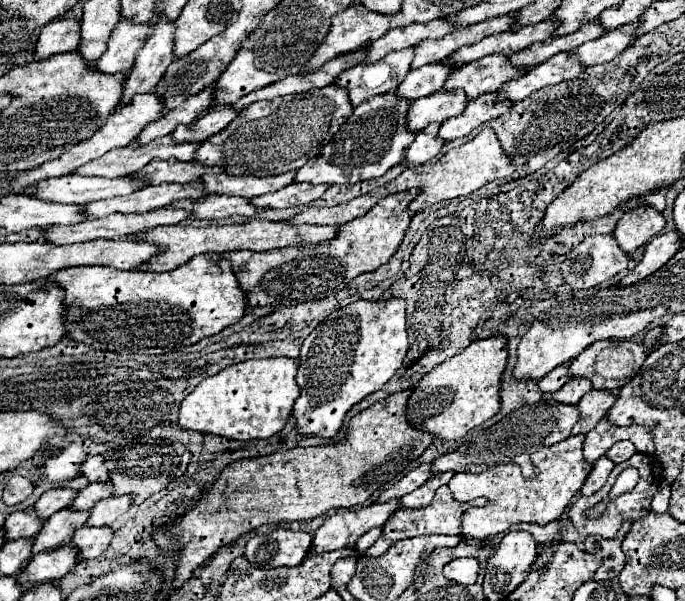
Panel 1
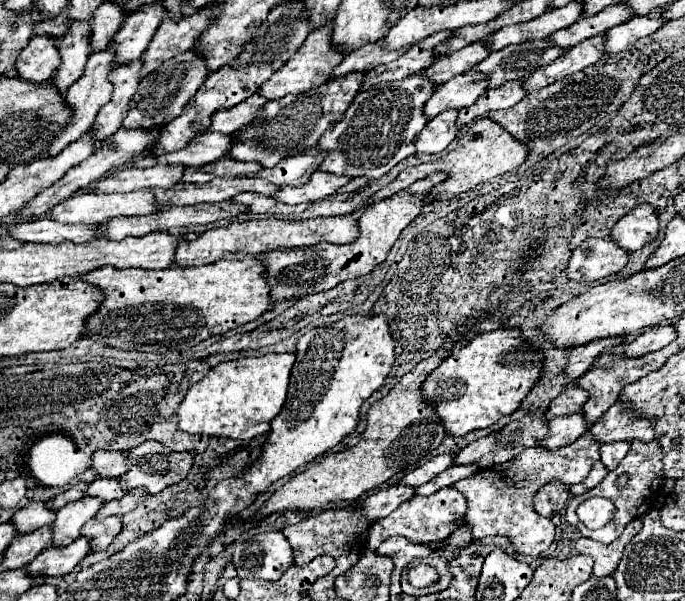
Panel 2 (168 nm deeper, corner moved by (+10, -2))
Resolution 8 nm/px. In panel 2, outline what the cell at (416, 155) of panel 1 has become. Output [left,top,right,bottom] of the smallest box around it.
[415,111,457,155]

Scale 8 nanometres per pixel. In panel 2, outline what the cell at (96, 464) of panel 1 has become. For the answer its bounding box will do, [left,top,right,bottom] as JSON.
[91,451,127,477]

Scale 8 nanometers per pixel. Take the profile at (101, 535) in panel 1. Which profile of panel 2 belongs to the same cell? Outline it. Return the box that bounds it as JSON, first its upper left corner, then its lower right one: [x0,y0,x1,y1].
[81,517,121,551]

